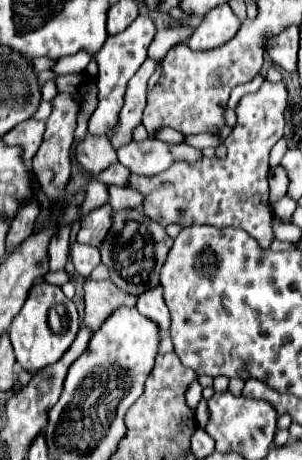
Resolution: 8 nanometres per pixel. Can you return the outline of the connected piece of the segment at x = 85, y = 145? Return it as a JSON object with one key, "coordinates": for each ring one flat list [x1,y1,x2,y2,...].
{"coordinates":[[87,135,85,141,79,143,75,157,83,165,83,169,91,175,99,175,101,171,105,171,117,163,117,153,111,147,107,137]]}

